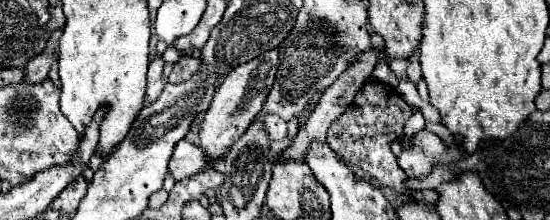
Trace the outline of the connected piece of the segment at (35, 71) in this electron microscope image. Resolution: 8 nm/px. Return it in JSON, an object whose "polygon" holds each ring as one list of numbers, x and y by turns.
{"polygon":[[56,30,52,34,46,50,40,56,36,56,34,60,30,60,30,64,26,64,26,82,38,84,48,78,50,66,54,64,54,60,58,60,58,40,60,40,60,30]]}

